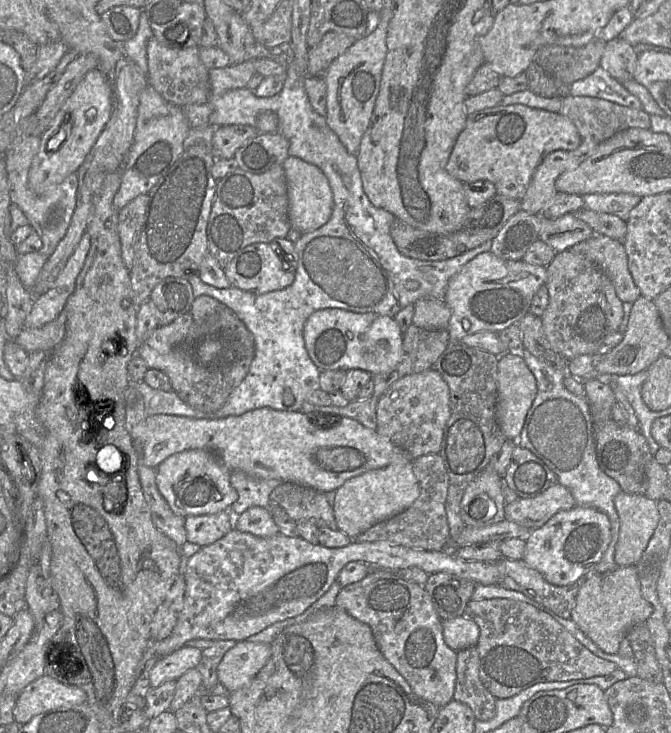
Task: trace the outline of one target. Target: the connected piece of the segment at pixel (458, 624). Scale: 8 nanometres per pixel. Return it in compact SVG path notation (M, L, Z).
M462 615L442 621L442 627L444 641L451 649L460 651L477 645L480 630L472 619Z

